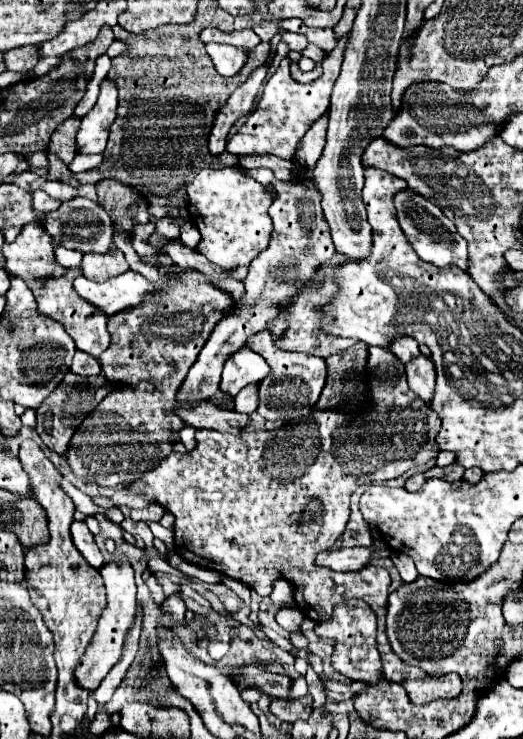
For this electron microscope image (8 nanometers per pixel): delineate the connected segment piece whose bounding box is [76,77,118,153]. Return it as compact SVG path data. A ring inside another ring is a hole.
M106 77L100 83L100 95L94 109L80 123L76 135L76 145L80 153L104 153L110 125L116 119L116 107L118 107L116 81Z

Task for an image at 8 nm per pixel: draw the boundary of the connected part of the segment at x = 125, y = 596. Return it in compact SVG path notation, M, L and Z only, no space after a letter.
M124 555L112 557L100 569L100 575L108 589L108 607L104 609L98 629L92 637L92 643L88 645L86 653L80 657L80 661L76 665L76 673L74 673L78 687L82 687L86 691L94 691L100 685L100 681L108 675L108 671L114 667L114 663L120 659L124 635L128 633L128 629L134 621L134 613L136 613L136 585L134 585L134 571L132 571L130 559Z

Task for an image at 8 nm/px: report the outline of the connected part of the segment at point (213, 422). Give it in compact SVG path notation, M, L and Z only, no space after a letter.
M204 403L204 407L196 407L196 411L184 411L184 423L196 429L214 429L220 433L228 433L230 429L244 429L250 423L250 417L236 411L218 409L212 403Z

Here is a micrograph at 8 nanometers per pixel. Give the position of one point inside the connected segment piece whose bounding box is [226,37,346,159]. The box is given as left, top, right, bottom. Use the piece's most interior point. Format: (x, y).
(285, 111)

